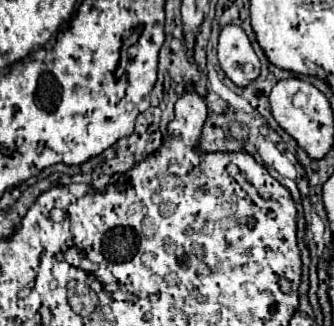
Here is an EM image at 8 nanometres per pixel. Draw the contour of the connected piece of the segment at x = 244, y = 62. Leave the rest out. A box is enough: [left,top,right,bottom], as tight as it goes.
[217,24,259,86]

